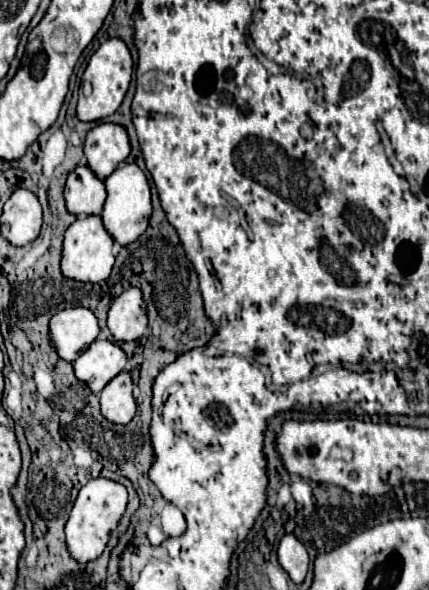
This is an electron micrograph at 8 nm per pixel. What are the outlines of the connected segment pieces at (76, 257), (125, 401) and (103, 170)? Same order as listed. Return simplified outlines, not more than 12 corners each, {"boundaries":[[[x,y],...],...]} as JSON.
{"boundaries":[[[100,215],[66,231],[62,273],[84,283],[110,277],[114,237]],[[116,375],[100,393],[102,415],[126,425],[138,411],[132,375]],[[100,123],[84,141],[88,167],[100,179],[130,151],[120,123]]]}

